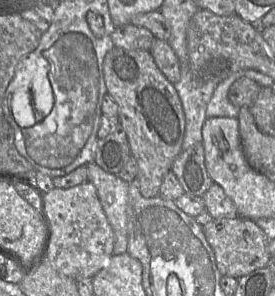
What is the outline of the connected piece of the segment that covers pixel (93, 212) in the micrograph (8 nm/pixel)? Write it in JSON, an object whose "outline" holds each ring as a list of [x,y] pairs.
{"outline":[[[90,181],[67,189],[54,187],[45,193],[45,211],[51,225],[46,260],[54,269],[74,279],[92,279],[109,264],[113,256],[114,232]]]}

